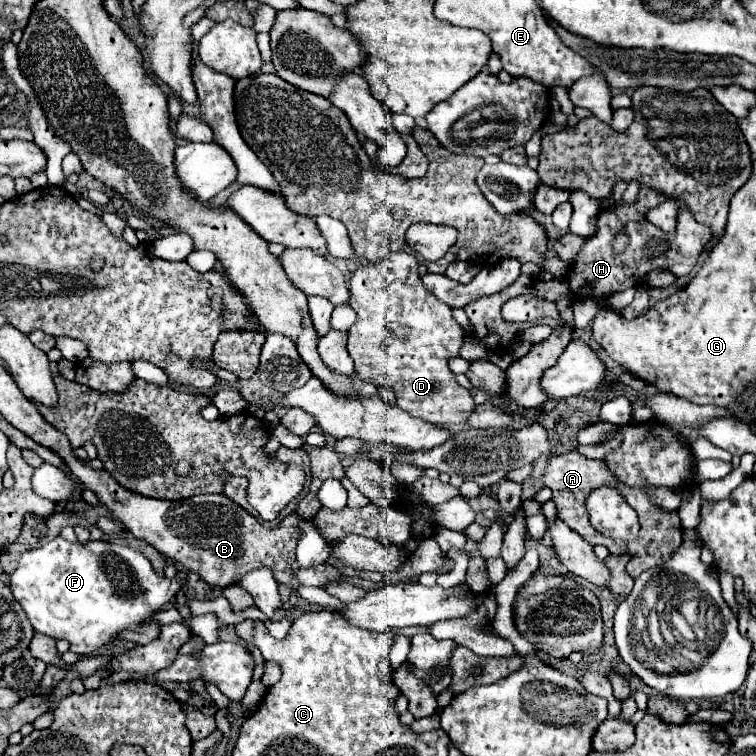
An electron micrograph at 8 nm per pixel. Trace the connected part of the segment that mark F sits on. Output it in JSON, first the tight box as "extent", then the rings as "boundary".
{"extent":[12,538,186,656],"boundary":[[[56,538],[38,550],[28,550],[20,556],[20,564],[12,574],[12,594],[28,614],[32,626],[40,634],[48,634],[54,640],[68,640],[70,652],[78,656],[88,656],[96,652],[100,646],[108,644],[116,638],[116,634],[128,626],[140,626],[152,620],[152,612],[164,608],[182,588],[186,576],[176,574],[174,578],[160,578],[148,560],[126,546],[110,544],[110,542],[88,542],[88,544],[70,544],[64,538]]]}

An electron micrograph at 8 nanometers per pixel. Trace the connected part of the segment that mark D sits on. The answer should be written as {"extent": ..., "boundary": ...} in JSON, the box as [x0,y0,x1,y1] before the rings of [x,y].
{"extent":[348,252,474,430],"boundary":[[[396,252],[386,260],[372,266],[358,266],[350,280],[350,302],[358,318],[348,330],[348,352],[354,360],[354,370],[360,380],[372,382],[374,386],[390,386],[396,392],[398,406],[412,416],[420,416],[432,424],[440,424],[450,430],[458,430],[474,412],[474,400],[470,392],[456,384],[454,374],[448,368],[448,358],[458,356],[464,342],[462,326],[452,318],[452,308],[436,296],[432,296],[424,284],[420,284],[418,262],[408,252]]]}

